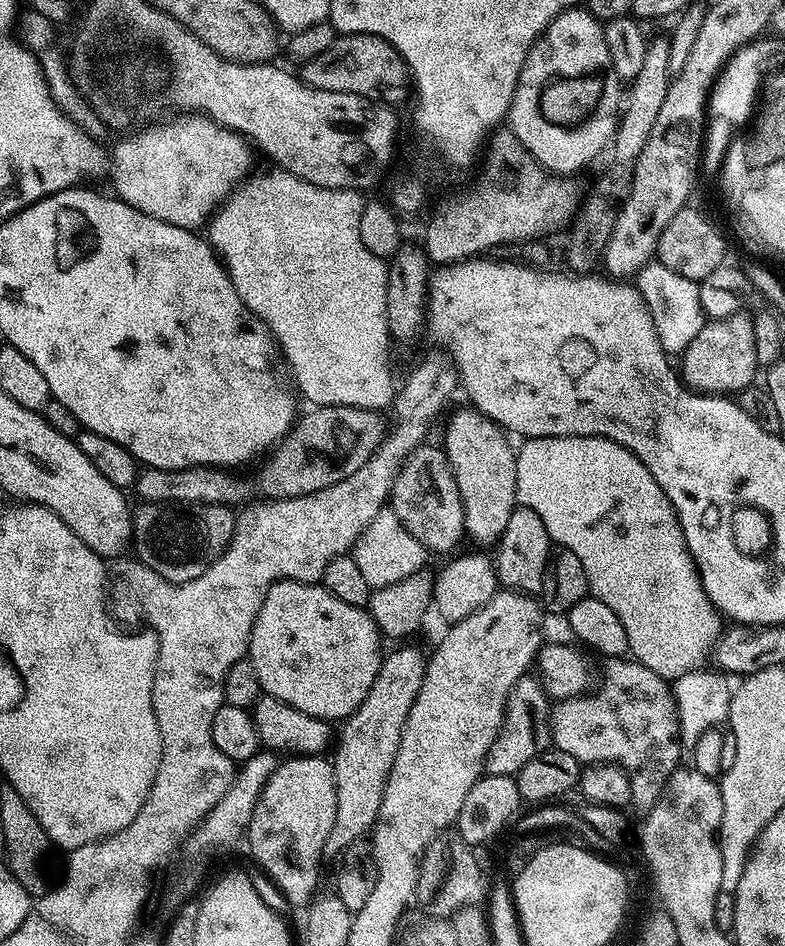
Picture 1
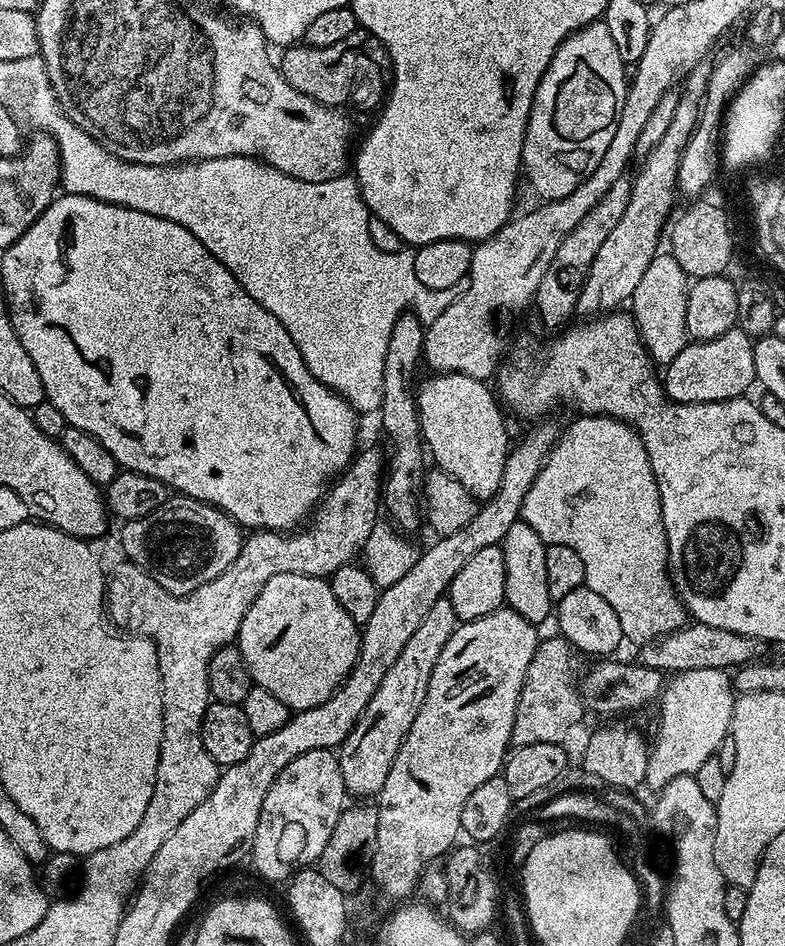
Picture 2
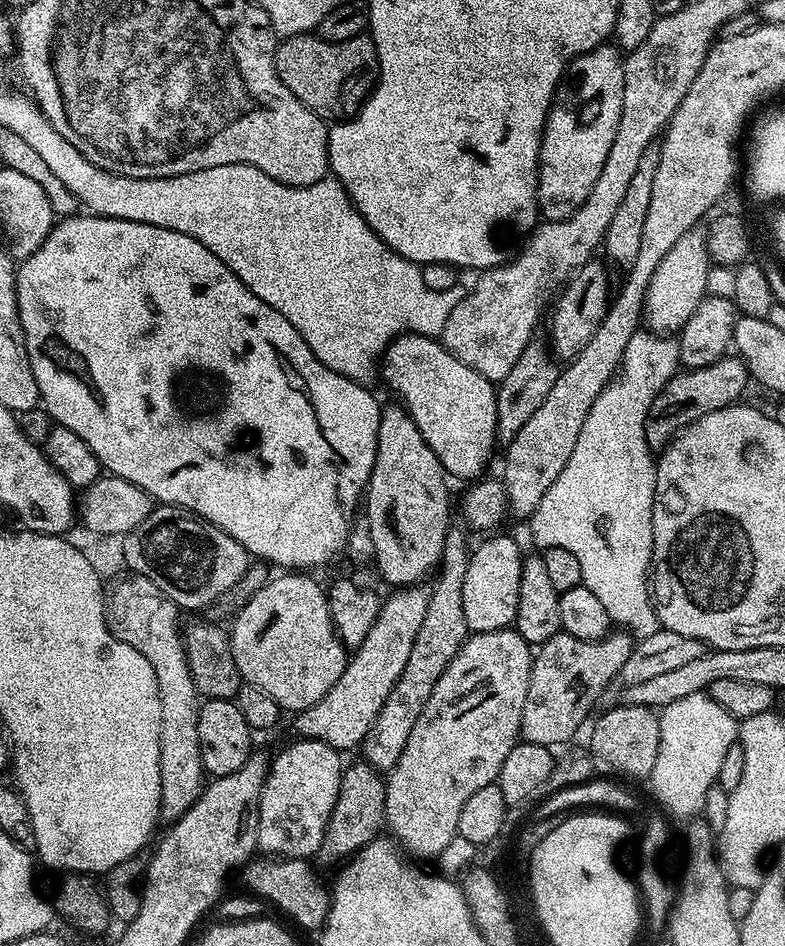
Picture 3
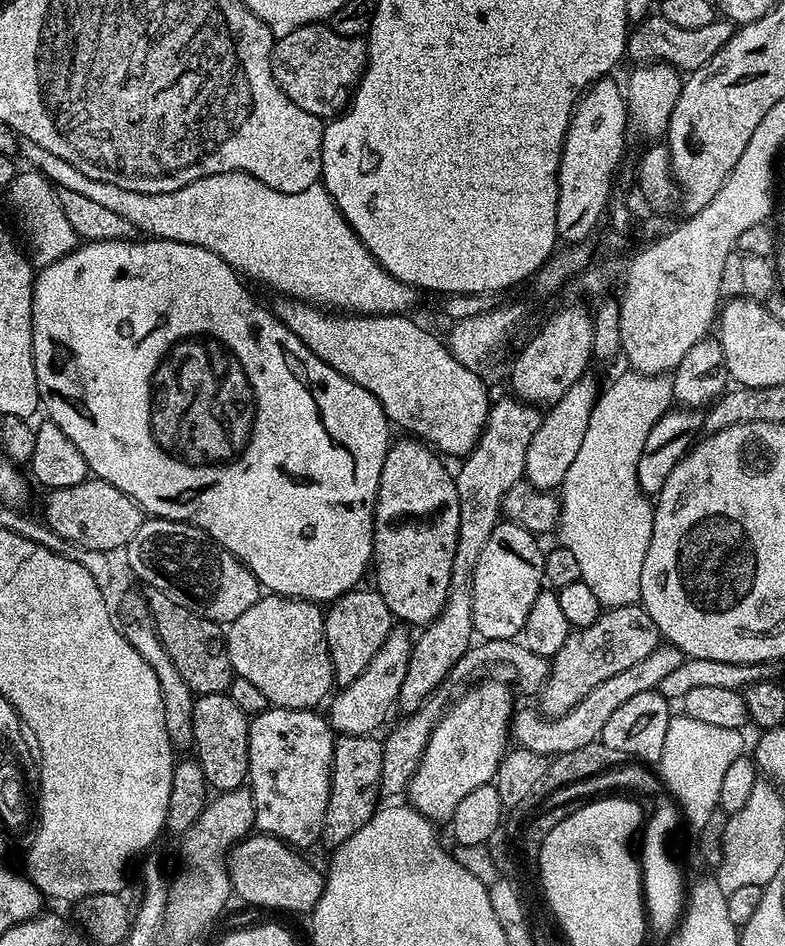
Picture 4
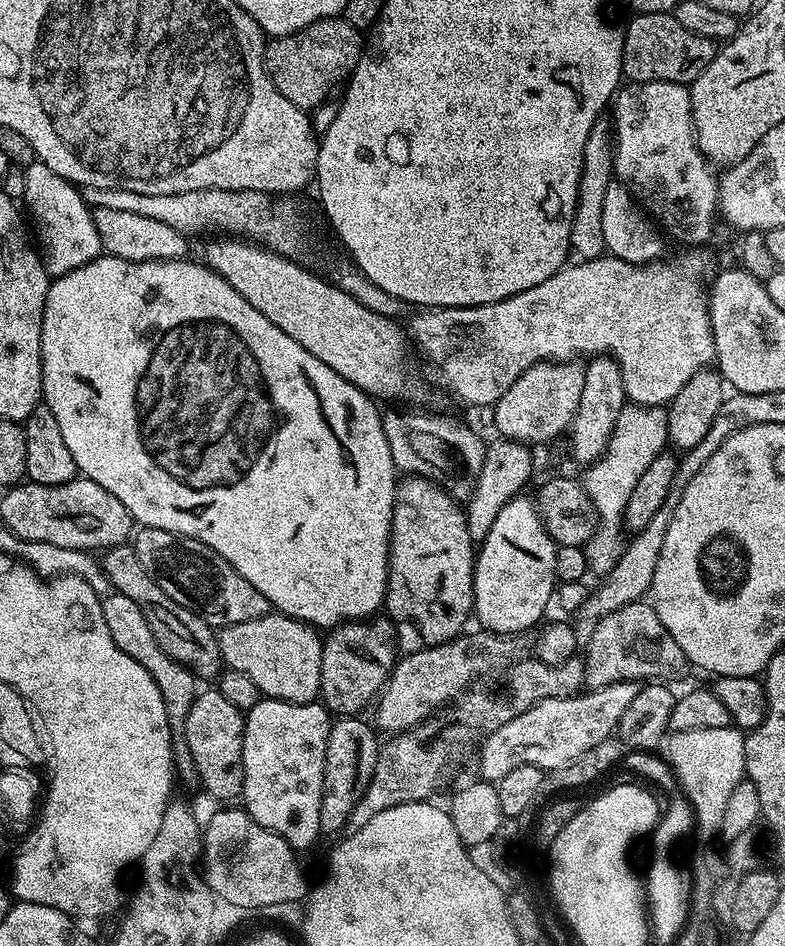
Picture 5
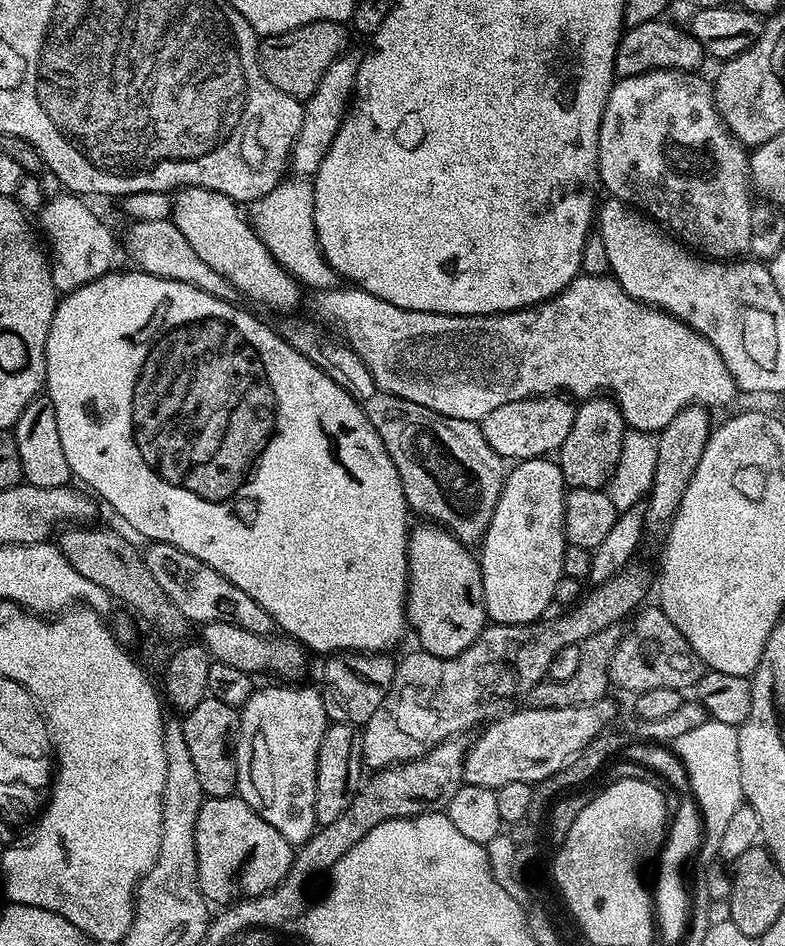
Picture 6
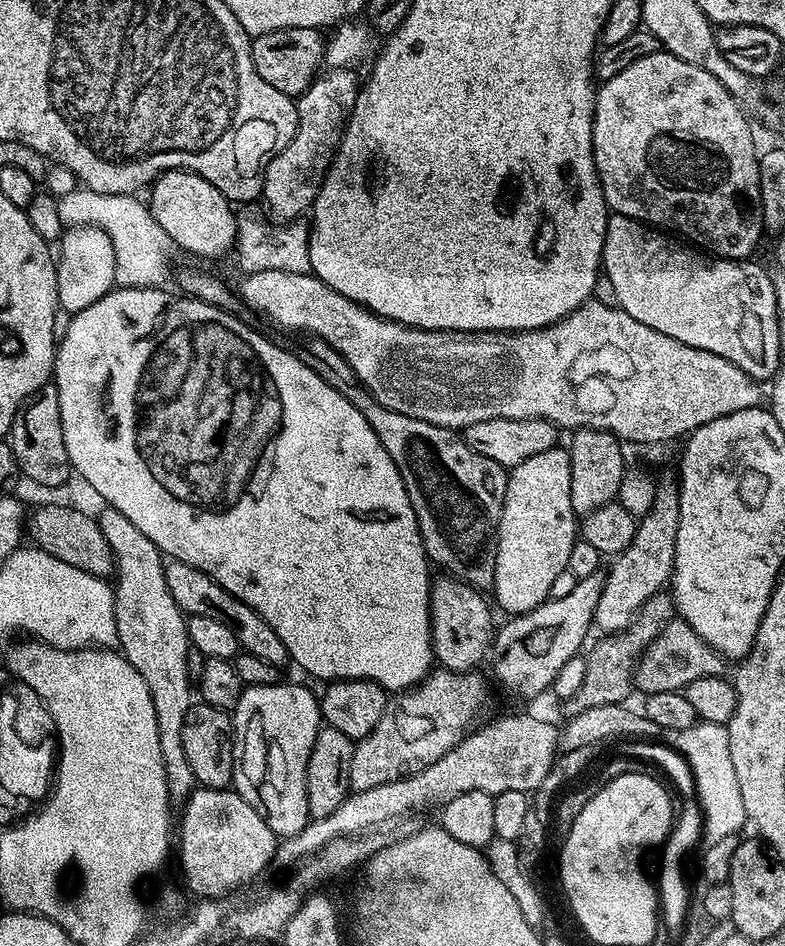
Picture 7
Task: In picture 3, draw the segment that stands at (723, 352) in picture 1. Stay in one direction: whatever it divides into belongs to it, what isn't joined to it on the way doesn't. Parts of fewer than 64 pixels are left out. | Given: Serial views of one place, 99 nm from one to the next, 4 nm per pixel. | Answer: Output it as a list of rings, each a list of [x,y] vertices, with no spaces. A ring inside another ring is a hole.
[[[729,354],[710,366],[689,368],[676,373],[670,382],[654,398],[648,411],[648,421],[644,423],[646,442],[653,450],[663,450],[668,447],[673,436],[682,428],[687,428],[698,418],[710,414],[714,410],[722,410],[737,403],[744,392],[744,387],[750,384],[750,373],[739,355]]]

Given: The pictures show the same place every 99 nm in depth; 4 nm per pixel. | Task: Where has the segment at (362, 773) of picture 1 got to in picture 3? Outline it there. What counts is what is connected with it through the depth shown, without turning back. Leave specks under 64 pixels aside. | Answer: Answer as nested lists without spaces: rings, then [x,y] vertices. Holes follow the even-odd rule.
[[[453,527],[446,534],[442,558],[434,576],[436,585],[431,585],[428,593],[430,606],[426,606],[426,618],[422,618],[418,638],[414,638],[410,659],[406,661],[406,670],[402,670],[402,678],[394,682],[390,698],[386,698],[386,704],[382,706],[362,745],[363,759],[381,774],[391,772],[398,762],[406,746],[406,738],[410,738],[410,730],[414,730],[414,722],[418,722],[418,714],[422,714],[434,686],[438,686],[438,678],[442,678],[442,670],[450,666],[454,654],[458,654],[458,650],[470,635],[466,626],[466,613],[462,611],[462,582],[466,579],[470,543],[468,544],[467,536],[469,533],[463,527],[460,528]]]

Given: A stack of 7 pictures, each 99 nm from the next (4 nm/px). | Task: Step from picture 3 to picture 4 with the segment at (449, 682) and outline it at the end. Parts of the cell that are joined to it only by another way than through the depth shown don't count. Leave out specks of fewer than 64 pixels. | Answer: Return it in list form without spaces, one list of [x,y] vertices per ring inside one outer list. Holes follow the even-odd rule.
[[[484,680],[481,684],[474,685],[472,689],[468,688],[436,721],[426,742],[426,750],[422,754],[420,765],[416,767],[416,772],[412,775],[411,782],[408,783],[406,793],[411,807],[418,809],[427,820],[451,821],[454,810],[458,810],[462,798],[466,798],[470,790],[478,790],[478,786],[486,786],[495,781],[498,766],[505,752],[510,748],[510,729],[514,707],[512,708],[513,689],[509,688],[500,680]]]

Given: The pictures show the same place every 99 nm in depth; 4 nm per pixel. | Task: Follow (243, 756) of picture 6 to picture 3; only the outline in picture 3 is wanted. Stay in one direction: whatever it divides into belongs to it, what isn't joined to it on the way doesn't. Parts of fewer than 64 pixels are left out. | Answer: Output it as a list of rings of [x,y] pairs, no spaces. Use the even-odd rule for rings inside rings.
[[[296,738],[293,741],[293,744],[286,745],[277,756],[271,757],[268,777],[260,799],[256,846],[261,853],[272,858],[302,860],[315,857],[319,853],[324,831],[334,810],[334,802],[340,793],[342,763],[340,764],[341,753],[324,740]]]

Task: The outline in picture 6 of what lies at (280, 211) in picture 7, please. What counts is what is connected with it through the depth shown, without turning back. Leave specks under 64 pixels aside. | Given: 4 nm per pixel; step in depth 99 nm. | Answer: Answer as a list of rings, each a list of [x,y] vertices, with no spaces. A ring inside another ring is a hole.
[[[345,51],[343,56],[330,62],[330,70],[326,70],[326,74],[322,74],[322,82],[318,82],[318,90],[314,90],[314,94],[310,94],[308,99],[303,101],[302,126],[298,130],[296,140],[292,143],[290,157],[291,171],[297,177],[315,177],[318,166],[322,166],[322,158],[326,158],[326,154],[338,134],[340,121],[344,119],[350,107],[352,93],[356,91],[356,79],[361,58],[359,51],[352,51]]]

